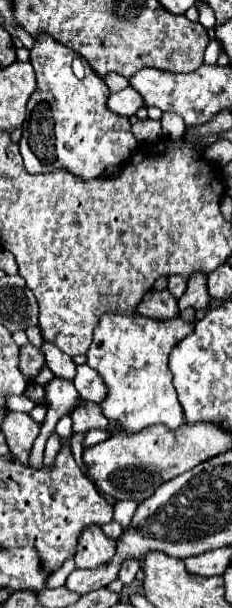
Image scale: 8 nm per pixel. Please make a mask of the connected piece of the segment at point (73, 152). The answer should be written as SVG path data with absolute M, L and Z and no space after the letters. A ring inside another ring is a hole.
M39 34L33 42L35 44L29 50L29 54L31 54L29 62L33 64L35 74L37 74L37 88L27 102L27 120L23 124L23 136L19 142L21 156L25 160L27 170L31 170L31 174L39 174L43 170L67 168L73 174L89 180L89 178L101 176L111 166L123 166L131 158L131 154L135 154L139 142L131 132L129 118L119 116L107 108L107 98L111 92L109 92L105 80L95 70L91 70L89 64L85 64L85 78L79 80L71 70L75 52L69 50L67 46L61 46L49 34ZM49 130L55 132L55 160L53 162L49 162Z

